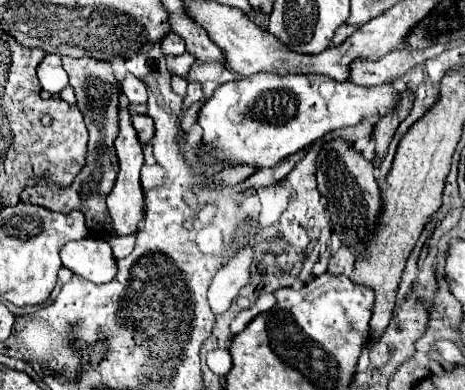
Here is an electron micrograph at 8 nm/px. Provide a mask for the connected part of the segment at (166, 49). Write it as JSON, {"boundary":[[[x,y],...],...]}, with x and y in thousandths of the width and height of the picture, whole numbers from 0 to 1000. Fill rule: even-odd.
{"boundary":[[[368,82],[363,92],[355,92],[346,103],[346,128],[351,128],[355,144],[363,144],[363,138],[394,138],[398,133],[398,108],[389,103],[389,92]]]}

